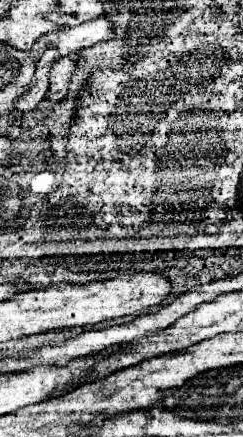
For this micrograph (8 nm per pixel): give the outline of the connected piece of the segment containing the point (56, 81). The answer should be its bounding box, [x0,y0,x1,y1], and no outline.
[47,57,75,101]

